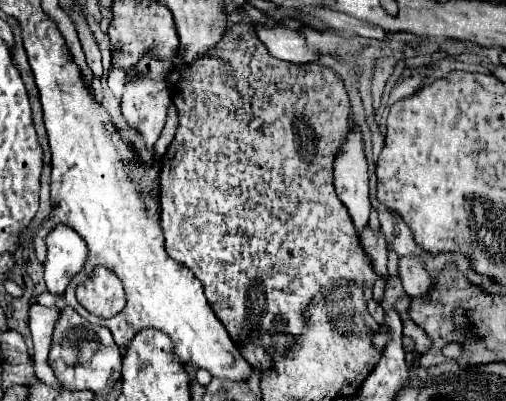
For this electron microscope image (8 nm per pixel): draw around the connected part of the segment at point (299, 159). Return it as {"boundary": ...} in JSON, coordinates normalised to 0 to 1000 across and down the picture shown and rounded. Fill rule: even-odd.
{"boundary":[[[464,57],[441,82],[437,102],[425,112],[425,127],[409,127],[409,137],[381,152],[377,162],[346,162],[334,177],[326,207],[338,227],[342,262],[354,277],[354,317],[350,317],[346,347],[338,352],[330,382],[318,397],[318,566],[326,581],[326,621],[334,641],[342,641],[350,656],[377,671],[385,691],[397,696],[413,761],[421,766],[425,786],[445,810],[460,850],[496,845],[500,855],[524,870],[567,880],[583,855],[583,830],[591,835],[603,825],[607,751],[615,751],[619,736],[638,711],[658,711],[670,696],[694,696],[721,716],[721,711],[737,711],[745,696],[733,646],[717,626],[709,586],[702,586],[702,566],[694,566],[694,541],[686,536],[686,516],[670,506],[670,491],[662,486],[662,466],[658,466],[662,372],[682,342],[686,297],[694,287],[694,262],[690,262],[690,242],[678,217],[678,202],[662,177],[630,157],[579,162],[579,157],[536,142],[520,102],[508,92],[504,62]],[[385,192],[409,192],[409,202],[385,217]]]}

